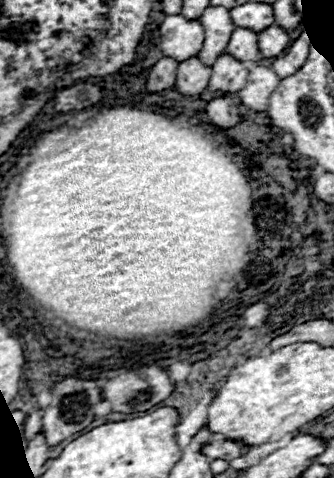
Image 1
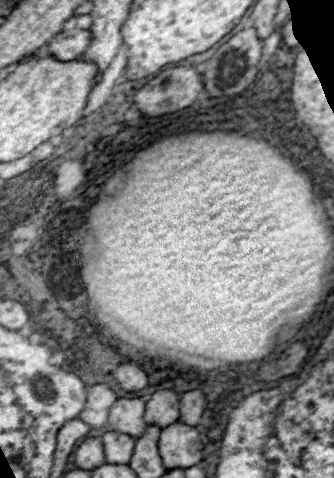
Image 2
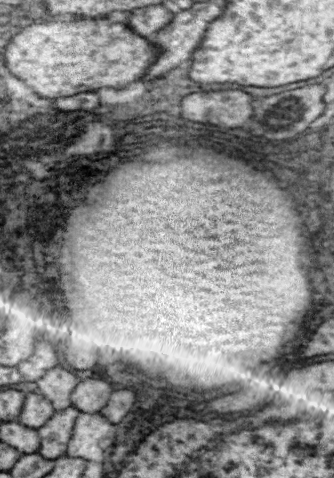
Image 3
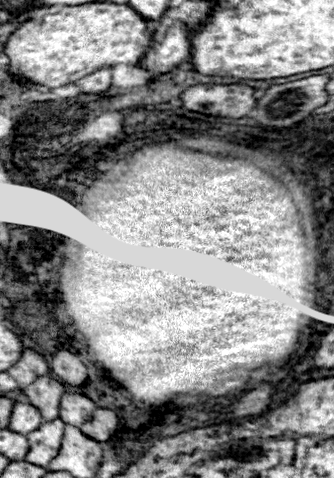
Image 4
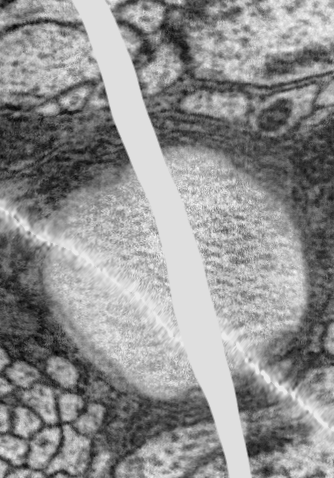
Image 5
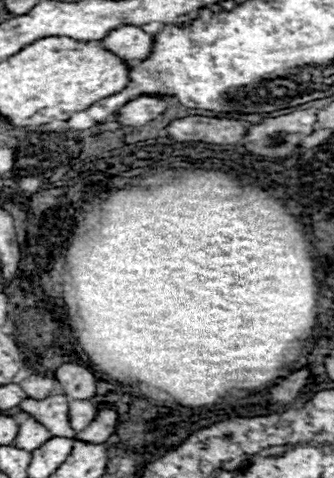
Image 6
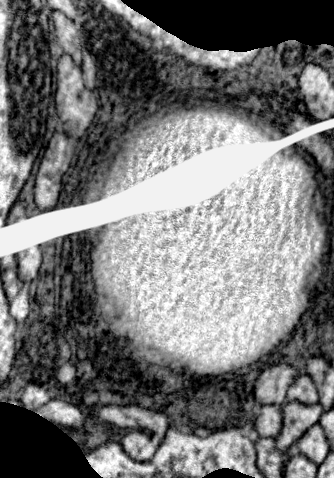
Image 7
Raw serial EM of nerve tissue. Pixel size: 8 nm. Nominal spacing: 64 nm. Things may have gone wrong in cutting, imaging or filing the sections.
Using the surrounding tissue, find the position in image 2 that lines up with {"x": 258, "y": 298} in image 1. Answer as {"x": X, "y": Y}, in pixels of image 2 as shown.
{"x": 68, "y": 193}

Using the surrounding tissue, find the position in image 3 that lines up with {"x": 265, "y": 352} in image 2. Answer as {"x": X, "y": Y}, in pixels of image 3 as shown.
{"x": 212, "y": 386}

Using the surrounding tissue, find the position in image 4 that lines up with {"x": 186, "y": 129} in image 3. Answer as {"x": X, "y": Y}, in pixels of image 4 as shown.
{"x": 197, "y": 120}

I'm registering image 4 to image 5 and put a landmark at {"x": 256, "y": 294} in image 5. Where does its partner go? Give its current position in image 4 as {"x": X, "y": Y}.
{"x": 246, "y": 313}

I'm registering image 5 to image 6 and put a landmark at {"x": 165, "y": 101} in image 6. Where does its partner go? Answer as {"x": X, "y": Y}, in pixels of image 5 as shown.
{"x": 169, "y": 76}

